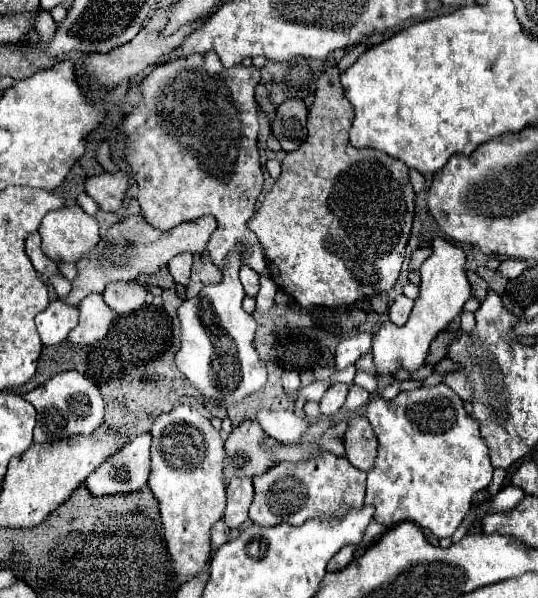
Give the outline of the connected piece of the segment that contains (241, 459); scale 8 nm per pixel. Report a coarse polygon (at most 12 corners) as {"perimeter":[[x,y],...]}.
{"perimeter":[[244,421],[226,439],[224,483],[254,477],[276,461],[310,459],[300,445],[262,447],[262,429]]}

